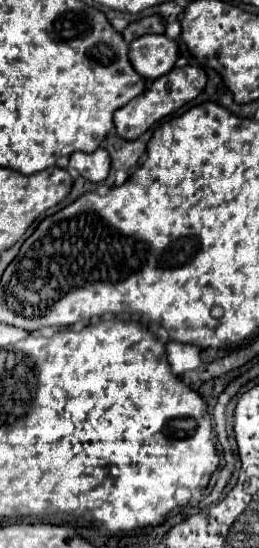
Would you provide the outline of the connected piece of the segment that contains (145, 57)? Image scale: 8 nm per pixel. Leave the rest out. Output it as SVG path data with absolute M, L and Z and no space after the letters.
M144 35L130 43L130 63L146 81L154 81L168 73L178 59L176 41L166 35Z

